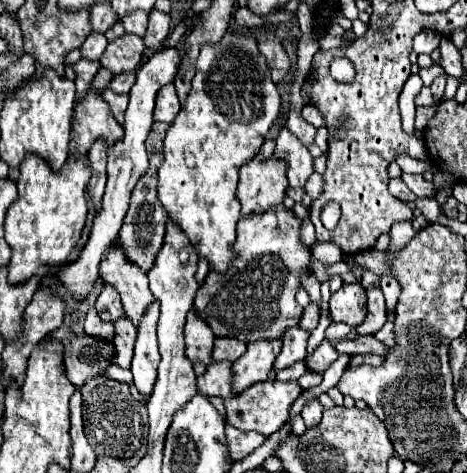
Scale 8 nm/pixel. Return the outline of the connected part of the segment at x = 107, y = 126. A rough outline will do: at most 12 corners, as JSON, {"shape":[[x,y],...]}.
{"shape":[[89,88],[73,110],[69,154],[123,138],[105,100]]}

